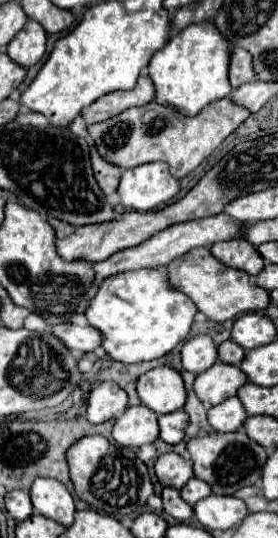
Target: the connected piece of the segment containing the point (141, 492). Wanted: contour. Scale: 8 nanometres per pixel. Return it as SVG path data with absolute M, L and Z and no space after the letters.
M88 435L76 441L68 449L70 477L76 487L76 495L92 505L96 511L108 515L130 515L146 505L146 499L154 493L154 485L144 461L138 459L130 447L110 443L102 435Z

